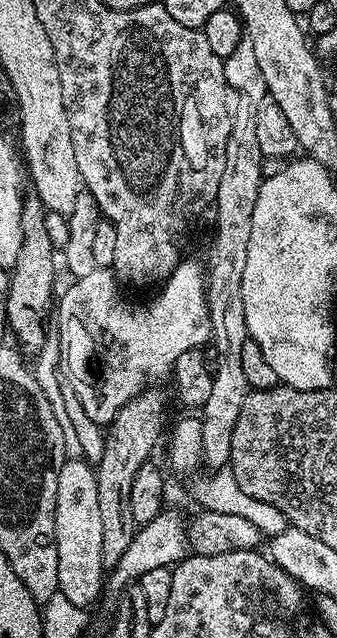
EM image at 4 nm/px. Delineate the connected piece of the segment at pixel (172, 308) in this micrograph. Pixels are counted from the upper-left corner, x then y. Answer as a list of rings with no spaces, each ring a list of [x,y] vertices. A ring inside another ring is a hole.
[[[182,260],[176,271],[164,279],[159,287],[160,295],[149,300],[145,306],[135,306],[120,295],[122,289],[115,273],[108,268],[97,268],[82,279],[71,283],[58,298],[58,314],[64,319],[60,322],[58,341],[62,347],[62,362],[67,368],[67,381],[72,383],[78,400],[82,400],[86,416],[99,424],[114,420],[118,411],[126,403],[141,393],[149,384],[156,384],[159,378],[167,379],[172,365],[182,356],[182,352],[199,350],[210,338],[208,324],[208,287],[206,285],[206,266],[203,261]]]

